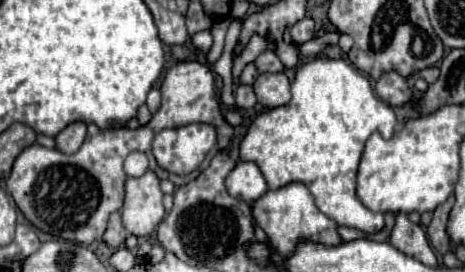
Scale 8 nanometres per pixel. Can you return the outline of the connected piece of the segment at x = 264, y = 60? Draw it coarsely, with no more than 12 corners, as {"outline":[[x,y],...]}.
{"outline":[[272,50],[254,60],[262,72],[282,72],[282,62]]}

